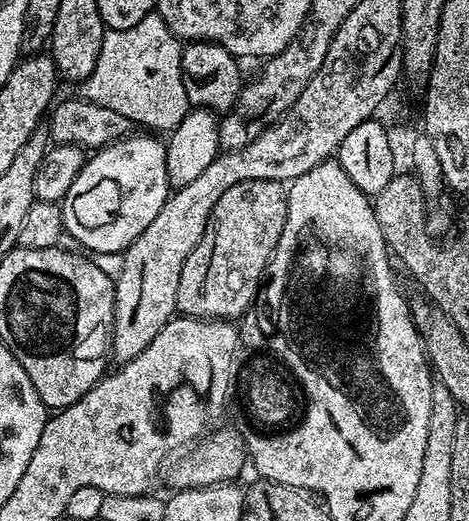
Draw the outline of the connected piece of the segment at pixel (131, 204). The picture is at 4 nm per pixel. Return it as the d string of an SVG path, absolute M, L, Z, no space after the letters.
M146 132L131 133L121 138L119 142L112 143L111 146L104 146L100 150L93 151L83 161L80 176L72 180L72 188L68 188L68 192L60 203L63 231L86 246L87 248L84 248L91 253L121 253L144 232L144 228L148 228L148 224L152 224L152 219L160 213L160 208L164 208L171 193L165 141L161 137L151 136Z

